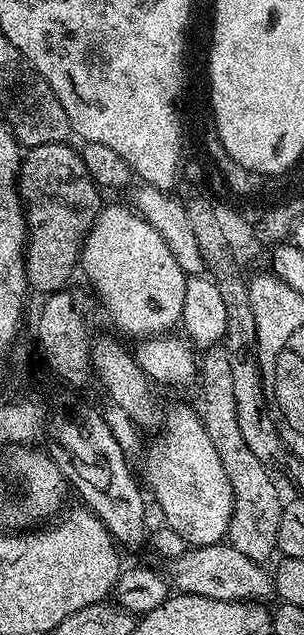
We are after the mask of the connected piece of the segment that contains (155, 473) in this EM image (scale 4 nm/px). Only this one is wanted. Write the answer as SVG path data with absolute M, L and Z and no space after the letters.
M174 405L169 408L168 411L171 415L182 415L182 419L178 419L178 427L164 427L163 439L158 439L150 447L150 452L145 452L144 458L146 457L146 483L145 486L148 488L150 486L150 491L154 494L154 499L158 502L158 507L162 510L162 515L164 518L165 526L171 527L180 533L184 541L190 547L207 547L213 543L221 543L227 538L228 532L230 530L230 518L234 512L234 490L232 485L228 481L228 477L224 473L224 465L220 465L220 457L216 453L215 447L212 446L212 437L208 437L208 429L202 423L201 414L197 410L194 411L188 405Z

